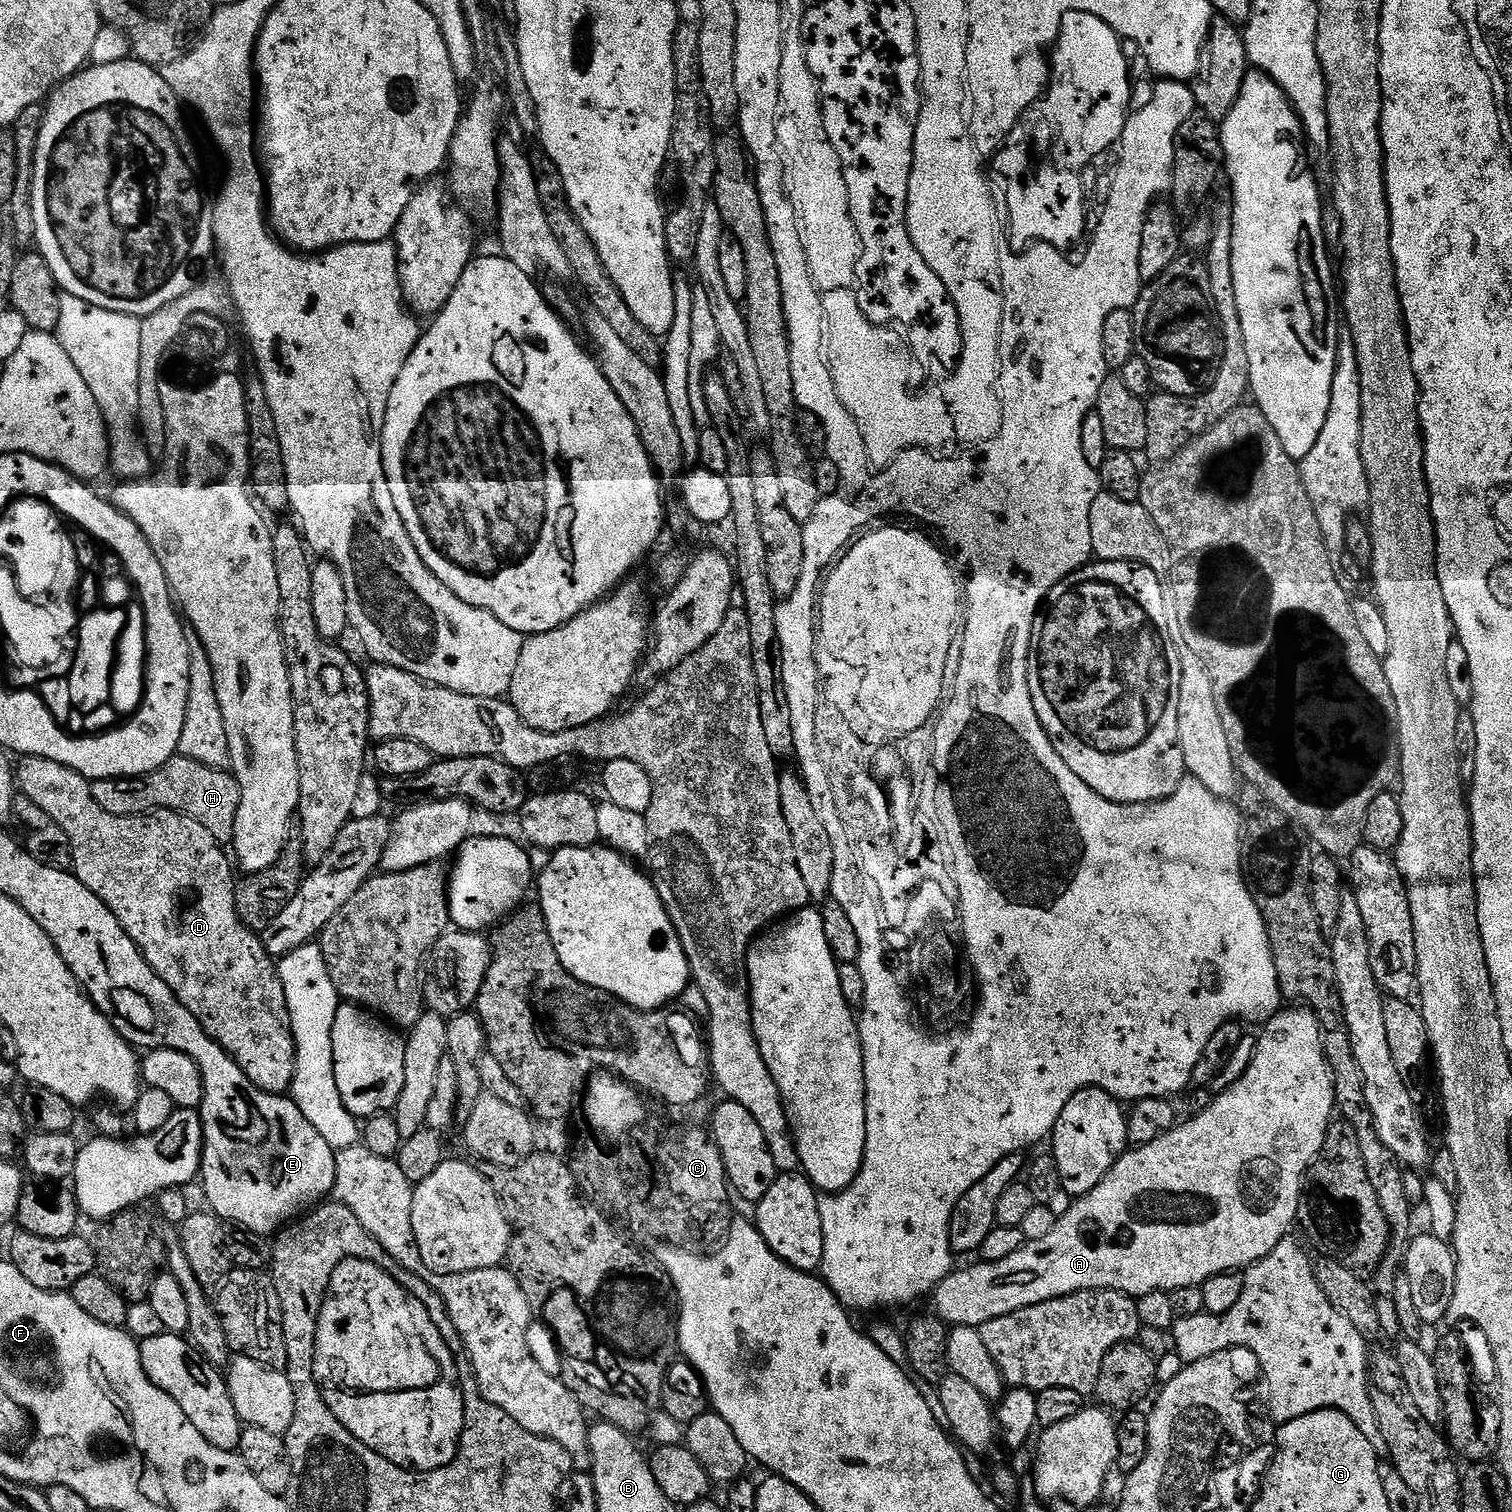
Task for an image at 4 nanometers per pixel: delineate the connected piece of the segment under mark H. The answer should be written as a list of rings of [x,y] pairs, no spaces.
[[[182,755],[170,757],[158,770],[139,778],[113,778],[91,781],[94,802],[115,816],[142,816],[153,810],[182,812],[202,822],[210,834],[222,846],[231,845],[234,838],[234,822],[238,818],[240,787],[231,771],[211,768],[197,760]]]

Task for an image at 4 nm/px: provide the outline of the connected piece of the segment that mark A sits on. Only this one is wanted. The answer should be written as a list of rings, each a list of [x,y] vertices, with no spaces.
[[[1288,1006],[1270,1017],[1259,1029],[1256,1049],[1249,1068],[1232,1086],[1212,1099],[1216,1100],[1210,1101],[1197,1116],[1190,1117],[1185,1124],[1184,1121],[1177,1123],[1176,1127],[1171,1128],[1166,1134],[1154,1138],[1154,1142],[1133,1147],[1119,1156],[1106,1174],[1106,1178],[1102,1178],[1102,1182],[1098,1182],[1094,1190],[1090,1190],[1085,1196],[1075,1197],[1071,1201],[1072,1205],[1064,1213],[1061,1211],[1057,1215],[1054,1230],[1050,1230],[1046,1238],[1027,1241],[1024,1247],[1010,1254],[1010,1258],[1002,1258],[1002,1262],[975,1262],[976,1264],[962,1269],[961,1272],[960,1269],[952,1271],[931,1293],[931,1311],[949,1326],[980,1328],[986,1322],[994,1322],[994,1318],[1002,1318],[1026,1306],[1038,1306],[1042,1302],[1050,1302],[1054,1298],[1069,1296],[1075,1292],[1109,1288],[1112,1292],[1124,1292],[1133,1298],[1155,1291],[1170,1293],[1182,1286],[1204,1284],[1210,1278],[1214,1278],[1214,1274],[1247,1269],[1266,1258],[1266,1254],[1270,1254],[1270,1250],[1274,1250],[1278,1242],[1285,1240],[1291,1233],[1288,1231],[1297,1223],[1300,1215],[1300,1193],[1304,1190],[1308,1168],[1324,1149],[1328,1126],[1333,1123],[1334,1113],[1337,1111],[1332,1071],[1324,1057],[1324,1032],[1316,1013],[1307,1006]]]

